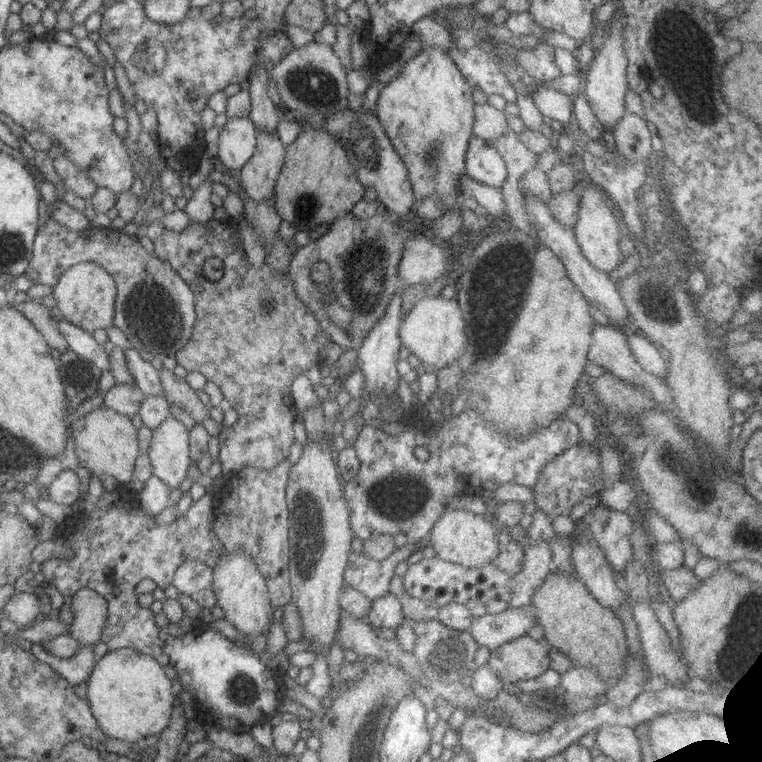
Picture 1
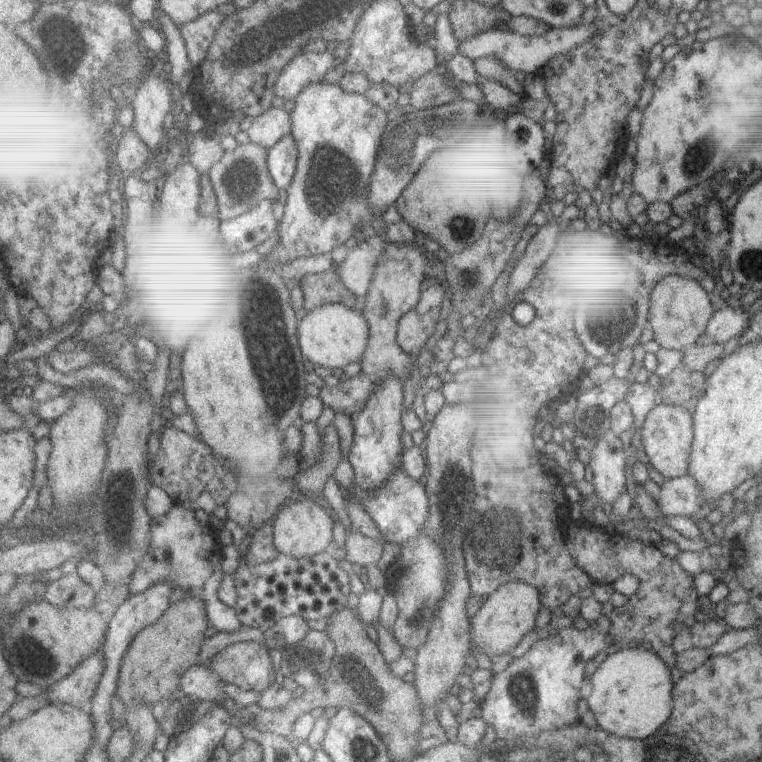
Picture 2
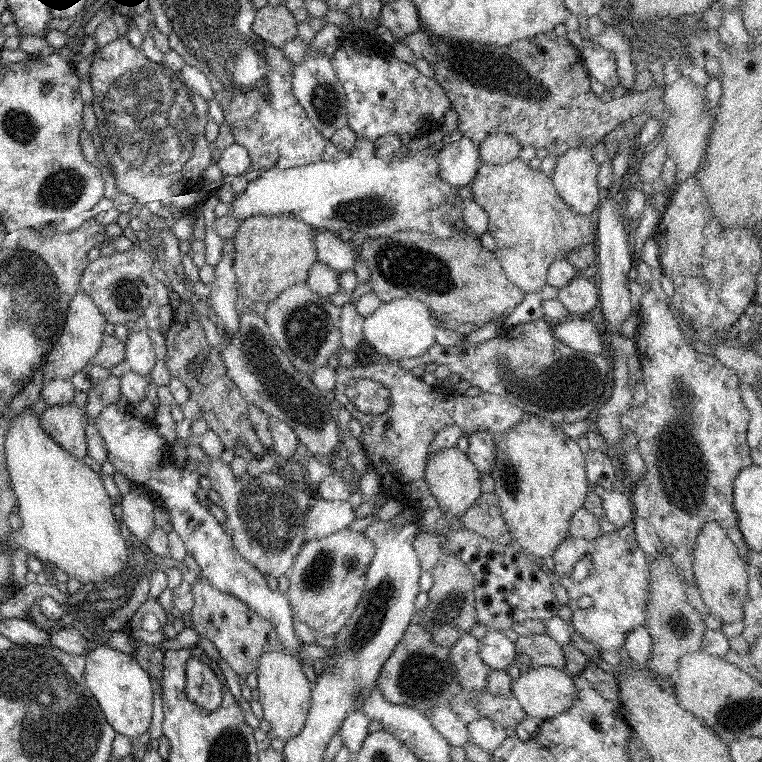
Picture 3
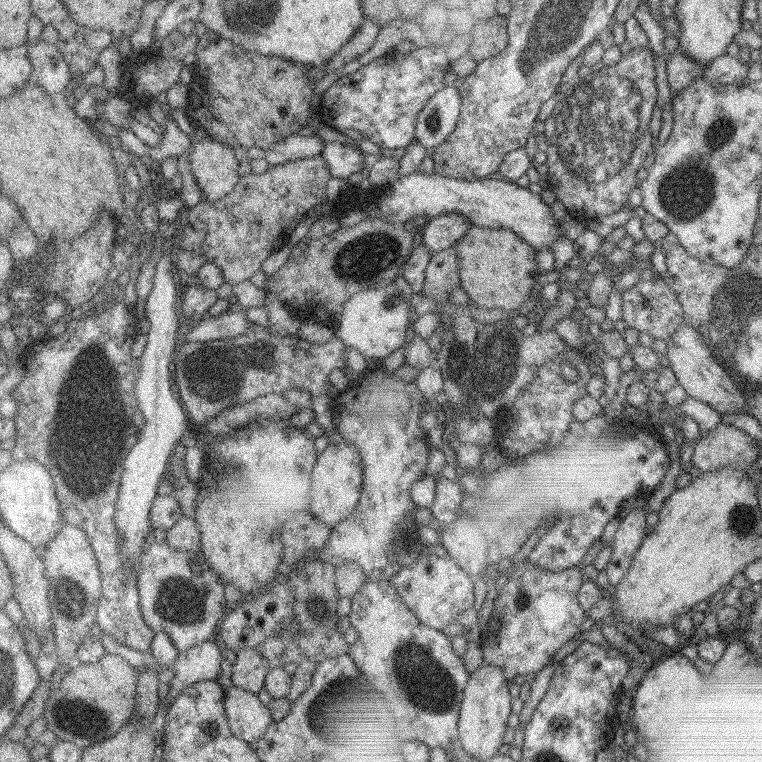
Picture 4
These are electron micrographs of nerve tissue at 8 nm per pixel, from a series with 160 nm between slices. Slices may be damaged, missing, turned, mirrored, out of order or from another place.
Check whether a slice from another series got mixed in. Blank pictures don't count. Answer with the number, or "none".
none

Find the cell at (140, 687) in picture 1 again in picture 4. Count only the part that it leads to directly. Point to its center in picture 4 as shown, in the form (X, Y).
(662, 699)

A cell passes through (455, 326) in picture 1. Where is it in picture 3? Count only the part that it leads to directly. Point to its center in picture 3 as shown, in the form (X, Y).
(402, 329)

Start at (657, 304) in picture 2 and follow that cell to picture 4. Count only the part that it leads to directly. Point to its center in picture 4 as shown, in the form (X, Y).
(704, 379)

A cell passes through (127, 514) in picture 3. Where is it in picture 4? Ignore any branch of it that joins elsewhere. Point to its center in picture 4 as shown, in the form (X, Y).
(631, 531)

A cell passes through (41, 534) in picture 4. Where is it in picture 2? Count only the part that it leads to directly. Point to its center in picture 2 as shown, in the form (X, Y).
(0, 483)

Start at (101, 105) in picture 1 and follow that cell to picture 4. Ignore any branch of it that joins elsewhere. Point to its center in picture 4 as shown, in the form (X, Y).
(703, 182)

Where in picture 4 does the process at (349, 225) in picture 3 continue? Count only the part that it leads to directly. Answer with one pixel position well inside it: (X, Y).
(497, 204)

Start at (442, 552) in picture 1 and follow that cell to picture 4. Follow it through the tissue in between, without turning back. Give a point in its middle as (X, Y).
(335, 480)

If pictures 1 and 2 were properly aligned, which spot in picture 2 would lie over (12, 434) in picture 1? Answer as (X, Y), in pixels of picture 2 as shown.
(759, 440)

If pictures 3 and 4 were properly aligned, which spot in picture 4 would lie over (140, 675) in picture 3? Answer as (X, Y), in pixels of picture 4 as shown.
(638, 679)

